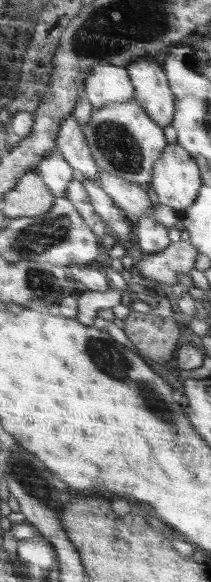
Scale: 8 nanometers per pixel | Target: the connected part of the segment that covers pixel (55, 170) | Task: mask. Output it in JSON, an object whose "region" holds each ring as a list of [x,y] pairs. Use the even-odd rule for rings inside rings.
{"region":[[[58,151],[48,153],[36,172],[42,177],[43,183],[48,190],[59,198],[64,198],[68,190],[68,185],[74,179],[73,167],[64,159],[64,156]]]}

